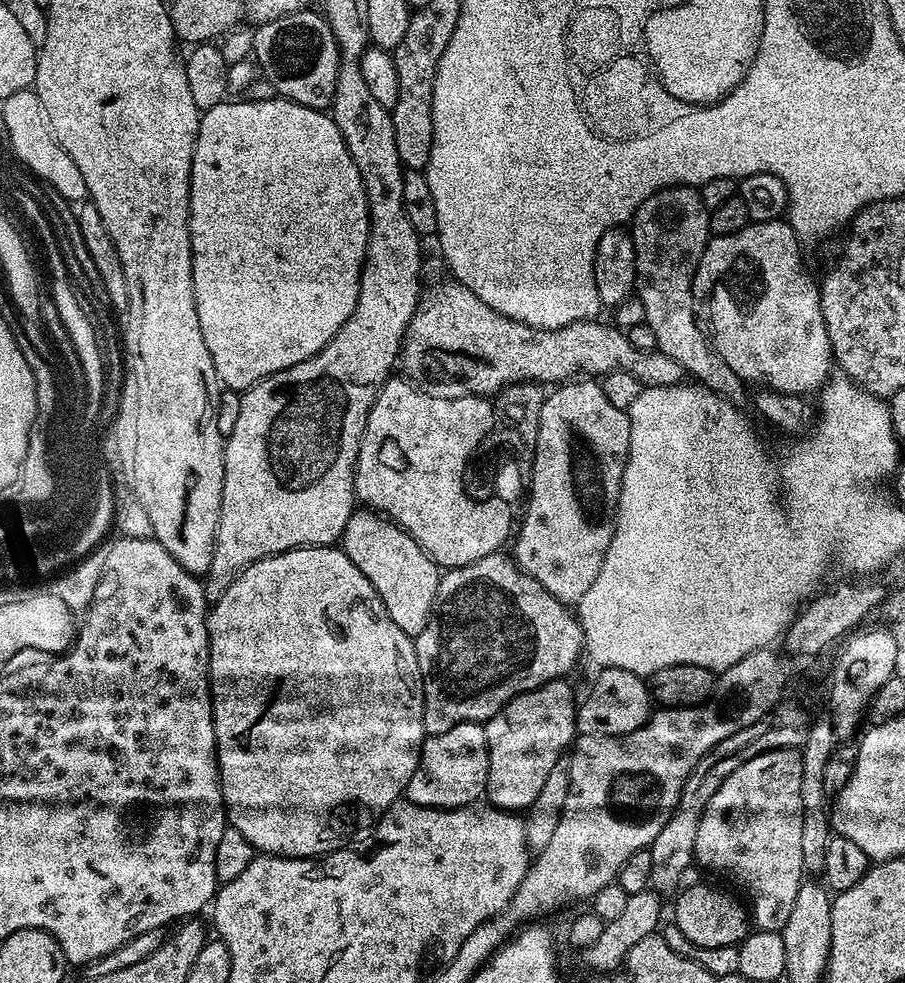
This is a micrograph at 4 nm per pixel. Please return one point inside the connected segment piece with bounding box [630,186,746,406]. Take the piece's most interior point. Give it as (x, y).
(670, 230)

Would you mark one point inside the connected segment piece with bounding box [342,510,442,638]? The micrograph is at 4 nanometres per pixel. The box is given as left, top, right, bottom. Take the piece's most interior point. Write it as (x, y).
(407, 580)

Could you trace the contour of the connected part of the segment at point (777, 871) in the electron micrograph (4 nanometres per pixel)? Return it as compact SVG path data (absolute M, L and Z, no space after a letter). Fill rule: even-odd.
M795 748L770 750L766 754L758 754L758 758L750 758L750 762L742 762L742 766L738 766L738 770L734 770L734 774L730 774L730 778L726 778L720 783L718 794L714 794L714 798L710 798L710 806L706 806L706 810L702 814L702 822L698 822L698 838L694 838L694 850L696 851L695 863L701 869L709 868L710 871L717 872L720 876L729 876L730 879L744 884L749 898L752 899L750 916L759 931L781 933L786 922L789 921L790 910L794 907L794 898L797 897L801 881L806 876L802 862L802 758L799 751Z

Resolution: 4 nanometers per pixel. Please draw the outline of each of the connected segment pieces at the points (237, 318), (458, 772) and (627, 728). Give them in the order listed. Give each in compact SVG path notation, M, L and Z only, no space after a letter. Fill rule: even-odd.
M248 98L233 99L236 100L233 104L231 102L219 104L207 109L201 115L198 138L192 155L192 177L190 177L190 198L188 199L188 229L192 235L192 285L194 286L194 302L198 310L198 326L202 326L202 338L206 338L206 350L210 350L210 358L214 358L216 377L219 378L221 385L225 389L238 393L243 393L245 390L253 388L259 380L265 380L267 376L286 370L290 366L298 366L298 362L306 362L314 354L321 352L332 341L334 334L338 334L338 330L342 330L346 318L350 318L350 314L354 312L354 306L358 302L360 275L364 269L364 259L368 250L368 235L372 225L372 220L368 216L368 199L362 182L362 174L358 170L358 166L354 166L354 158L350 158L350 150L346 150L346 142L338 130L336 121L332 119L327 111L311 108L310 106L302 106L298 102L283 98L271 98L272 100L244 99Z
M459 724L442 734L428 736L420 748L420 761L408 783L406 798L427 808L461 808L475 804L485 795L488 787L488 743L484 724Z
M600 668L588 697L576 709L576 731L585 736L625 736L638 730L654 711L647 683L630 670Z

